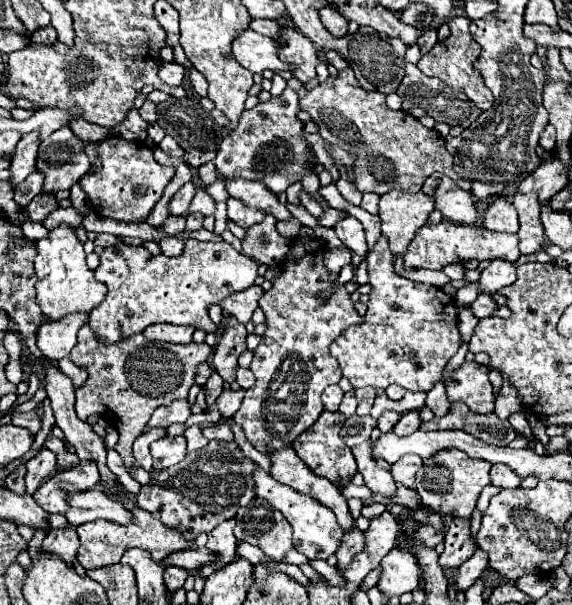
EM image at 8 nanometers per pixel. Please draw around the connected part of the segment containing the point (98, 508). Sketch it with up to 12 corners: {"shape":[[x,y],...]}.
{"shape":[[101,488],[67,492],[71,526],[93,520],[127,524],[127,512]]}

